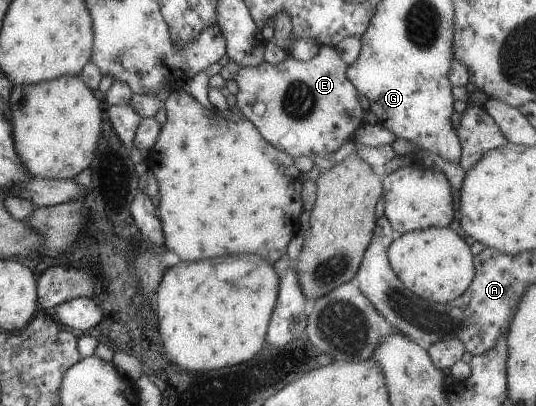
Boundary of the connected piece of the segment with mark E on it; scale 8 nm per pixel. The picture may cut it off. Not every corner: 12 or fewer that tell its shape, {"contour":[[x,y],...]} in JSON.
{"contour":[[335,47],[240,67],[274,149],[329,162],[363,121]]}

